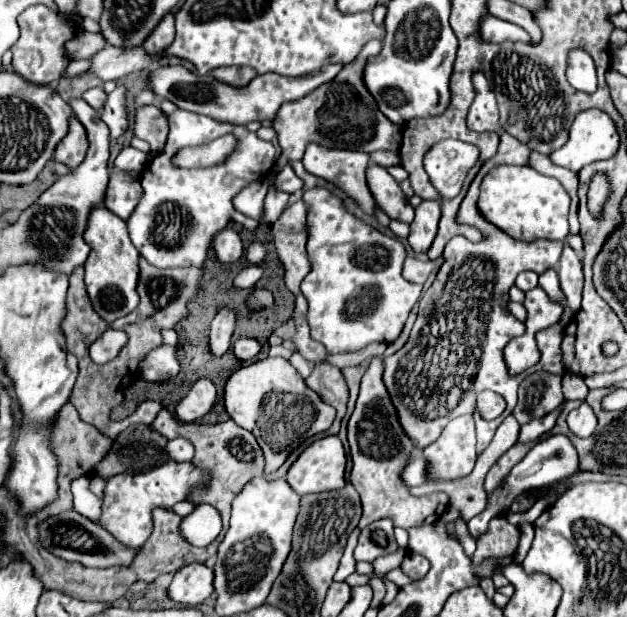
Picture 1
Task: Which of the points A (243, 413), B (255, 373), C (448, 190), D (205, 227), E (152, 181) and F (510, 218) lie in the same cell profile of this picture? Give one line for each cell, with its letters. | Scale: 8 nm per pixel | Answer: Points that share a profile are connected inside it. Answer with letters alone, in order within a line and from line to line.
A B
C
D E
F

